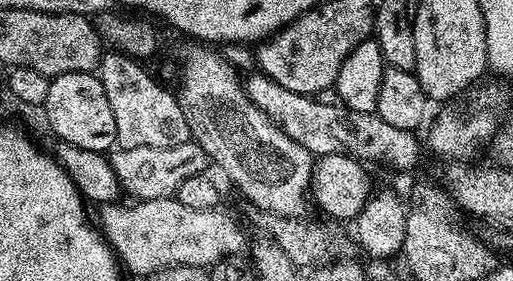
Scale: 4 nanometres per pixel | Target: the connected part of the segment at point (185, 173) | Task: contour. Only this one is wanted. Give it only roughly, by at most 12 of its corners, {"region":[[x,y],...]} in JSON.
{"region":[[119,148],[109,159],[120,189],[136,201],[175,192],[208,171],[205,150]]}

